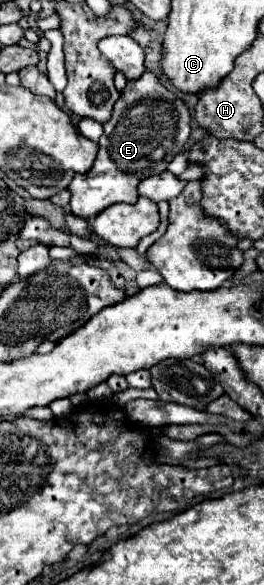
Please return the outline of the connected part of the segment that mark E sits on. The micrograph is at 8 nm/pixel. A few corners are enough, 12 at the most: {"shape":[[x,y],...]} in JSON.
{"shape":[[153,71],[129,79],[73,215],[135,203],[191,135],[187,103]]}

